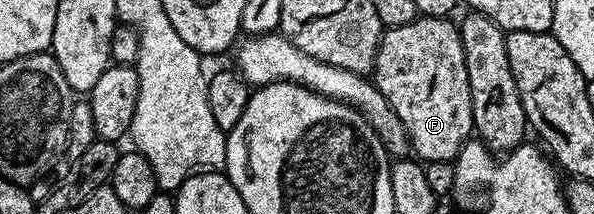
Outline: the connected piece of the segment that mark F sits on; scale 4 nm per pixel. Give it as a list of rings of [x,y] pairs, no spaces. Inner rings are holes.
[[[420,16],[404,26],[390,27],[379,41],[373,81],[405,124],[414,157],[424,163],[454,162],[475,128],[469,72],[465,72],[456,23]]]

